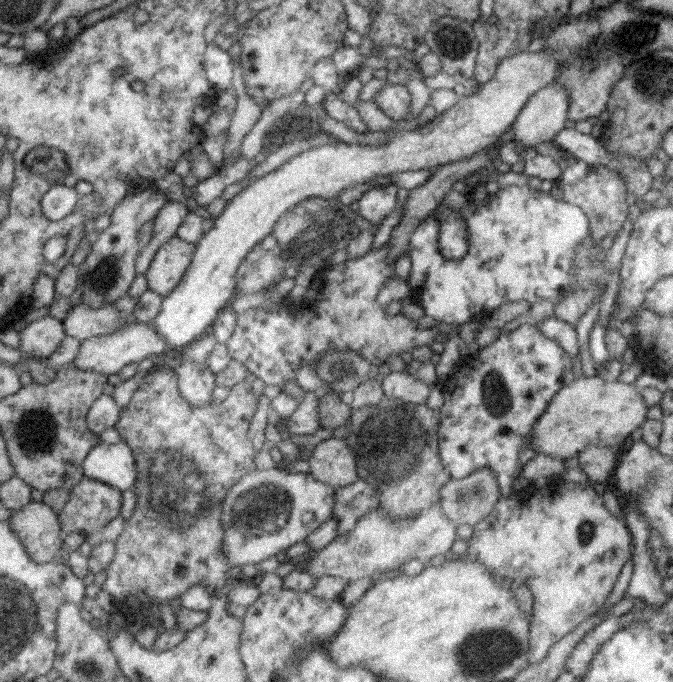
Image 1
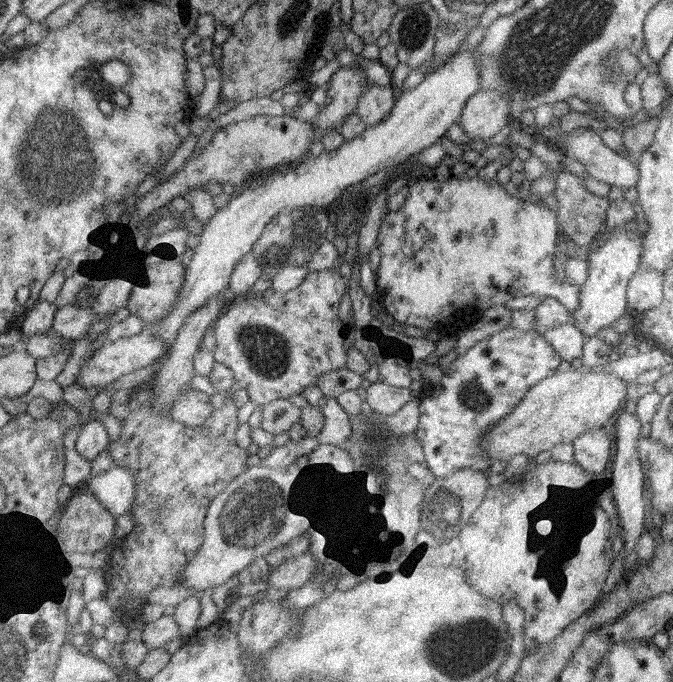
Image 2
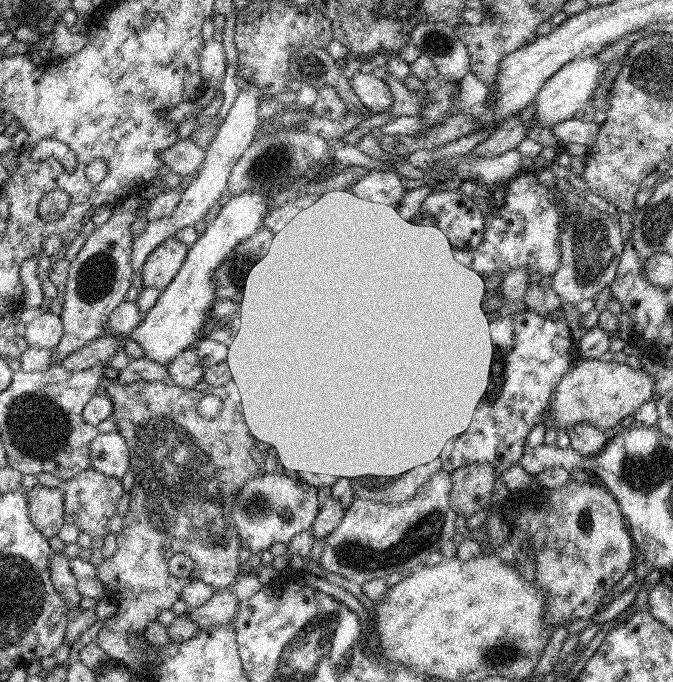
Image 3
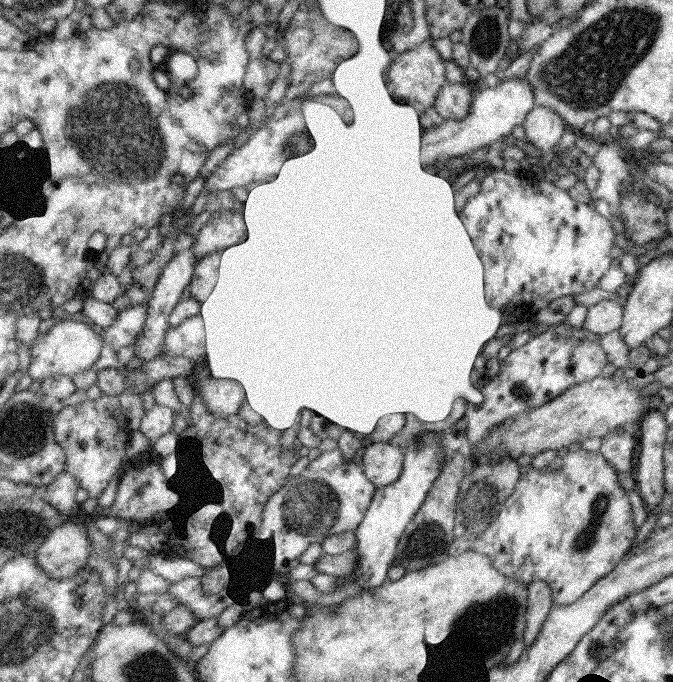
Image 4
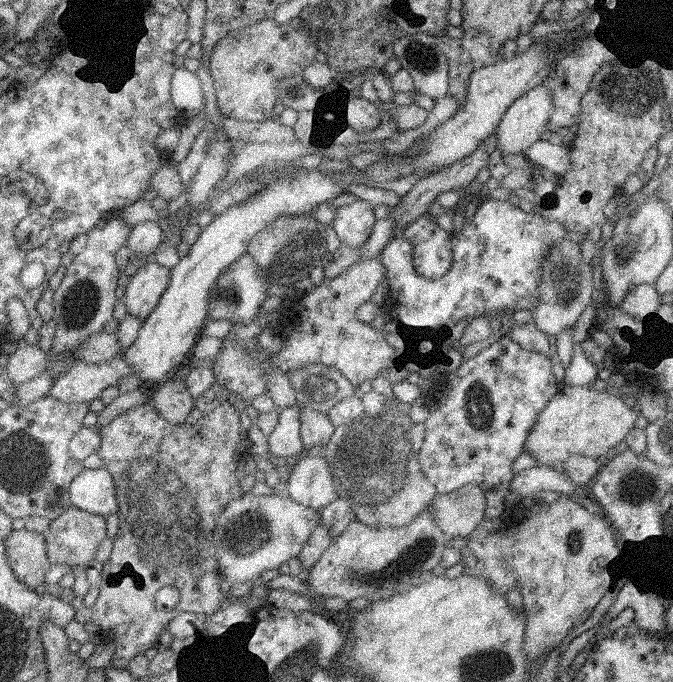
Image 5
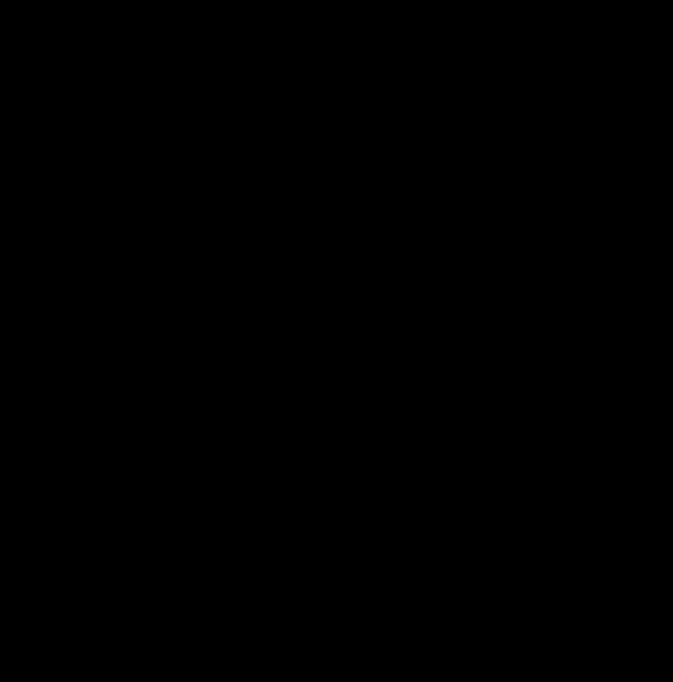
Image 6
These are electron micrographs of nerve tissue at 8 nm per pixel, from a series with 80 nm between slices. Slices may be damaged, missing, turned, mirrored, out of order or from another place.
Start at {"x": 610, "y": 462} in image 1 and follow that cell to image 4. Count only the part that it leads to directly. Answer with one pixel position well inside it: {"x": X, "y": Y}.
{"x": 619, "y": 448}

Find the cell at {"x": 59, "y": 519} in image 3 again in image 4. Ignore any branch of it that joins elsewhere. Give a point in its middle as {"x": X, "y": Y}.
{"x": 64, "y": 554}

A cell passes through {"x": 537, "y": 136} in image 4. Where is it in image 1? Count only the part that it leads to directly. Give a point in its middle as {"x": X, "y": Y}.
{"x": 545, "y": 117}

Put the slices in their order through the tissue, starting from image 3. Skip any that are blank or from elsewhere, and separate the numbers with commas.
3, 5, 1, 2, 4

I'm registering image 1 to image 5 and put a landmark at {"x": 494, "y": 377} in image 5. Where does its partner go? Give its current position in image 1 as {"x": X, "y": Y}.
{"x": 513, "y": 361}

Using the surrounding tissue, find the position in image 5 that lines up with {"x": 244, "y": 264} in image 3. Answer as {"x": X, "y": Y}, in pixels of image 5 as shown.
{"x": 226, "y": 285}

